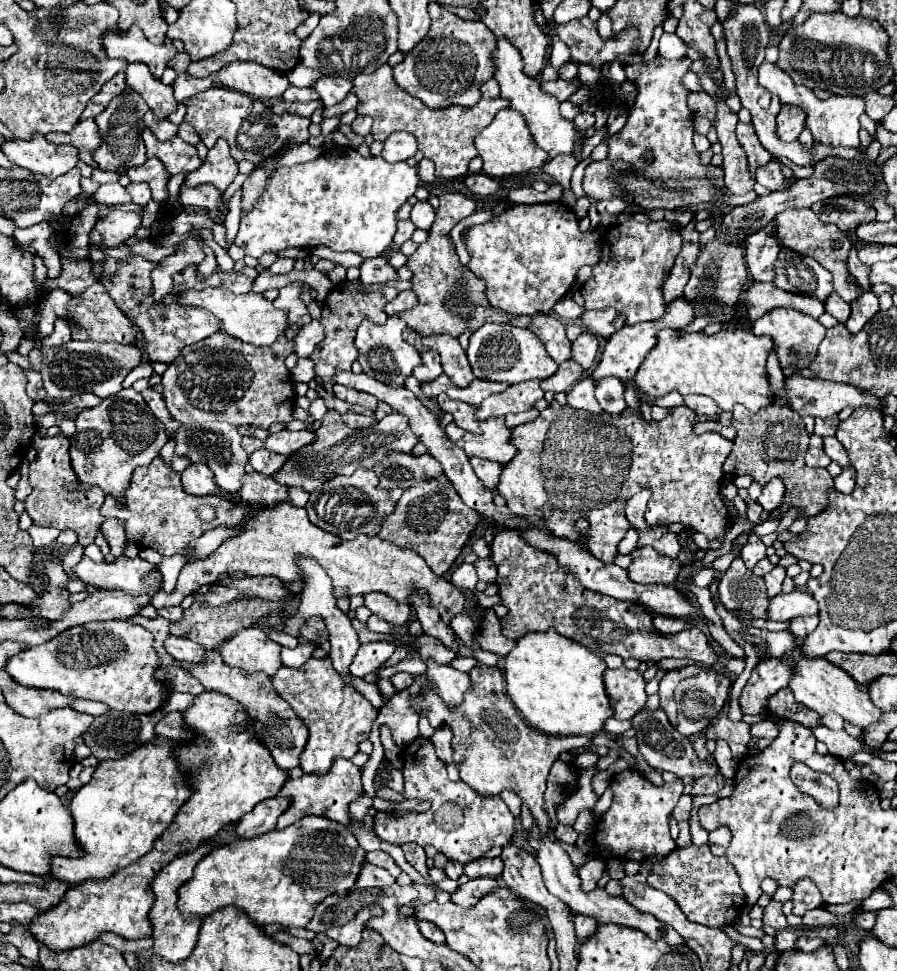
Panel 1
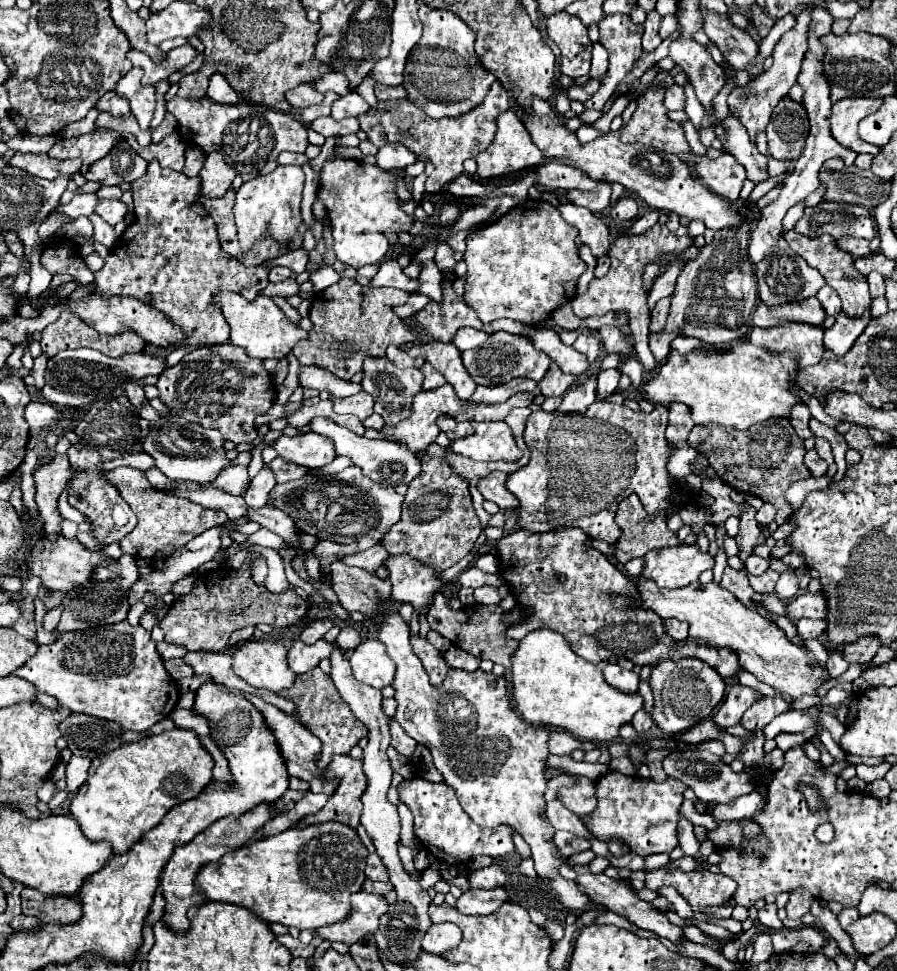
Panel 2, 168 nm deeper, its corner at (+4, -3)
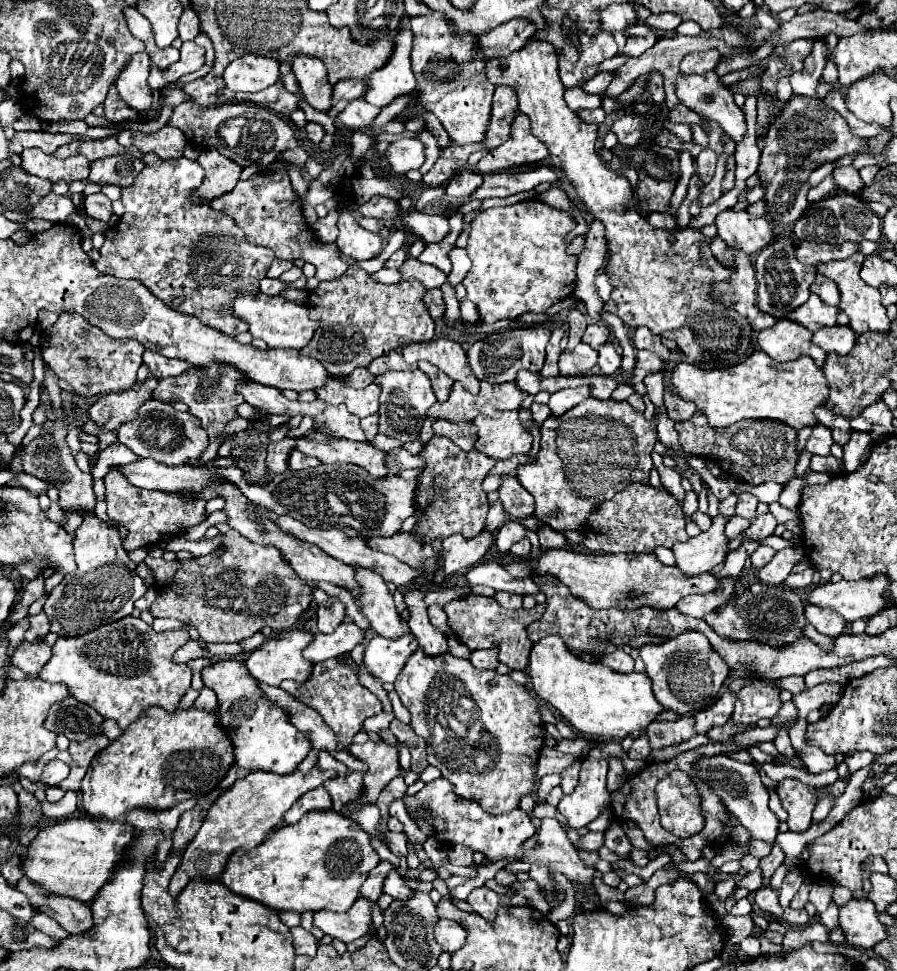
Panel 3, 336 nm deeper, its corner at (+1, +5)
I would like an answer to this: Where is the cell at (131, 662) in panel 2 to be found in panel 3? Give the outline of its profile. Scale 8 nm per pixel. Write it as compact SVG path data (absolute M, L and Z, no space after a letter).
M126 616L122 620L104 624L96 630L76 636L76 638L58 638L56 644L52 646L52 658L40 670L40 678L46 682L58 682L58 684L68 686L70 694L78 702L84 702L84 704L96 708L96 712L102 714L104 718L114 718L120 728L128 728L132 722L136 722L140 718L142 712L150 710L152 706L160 706L166 712L176 710L180 698L190 688L192 672L186 664L176 666L172 662L172 654L180 646L184 646L188 640L190 640L190 636L186 630L168 630L168 632L158 634L144 620Z

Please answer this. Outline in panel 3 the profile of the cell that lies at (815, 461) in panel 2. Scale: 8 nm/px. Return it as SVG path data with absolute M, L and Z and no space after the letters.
M812 456L810 460L810 468L814 472L830 472L830 474L838 474L842 470L842 460L830 456Z

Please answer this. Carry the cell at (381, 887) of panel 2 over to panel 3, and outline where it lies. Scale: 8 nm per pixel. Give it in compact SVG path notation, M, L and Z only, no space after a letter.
M392 870L384 880L384 892L390 894L392 898L406 900L412 894L412 888L406 884L406 880L400 876L398 870Z

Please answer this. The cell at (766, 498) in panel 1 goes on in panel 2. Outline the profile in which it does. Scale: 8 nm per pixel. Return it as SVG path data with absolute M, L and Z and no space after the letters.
M763 504L755 518L757 518L759 526L769 526L773 522L773 518L775 518L775 508L771 504Z

